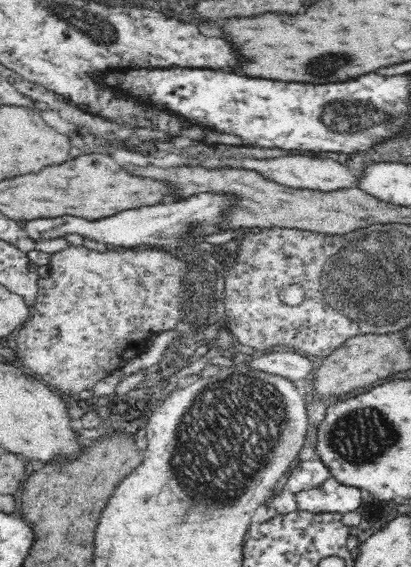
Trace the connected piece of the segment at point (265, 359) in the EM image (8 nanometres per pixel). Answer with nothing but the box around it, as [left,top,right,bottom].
[248,350,315,380]

